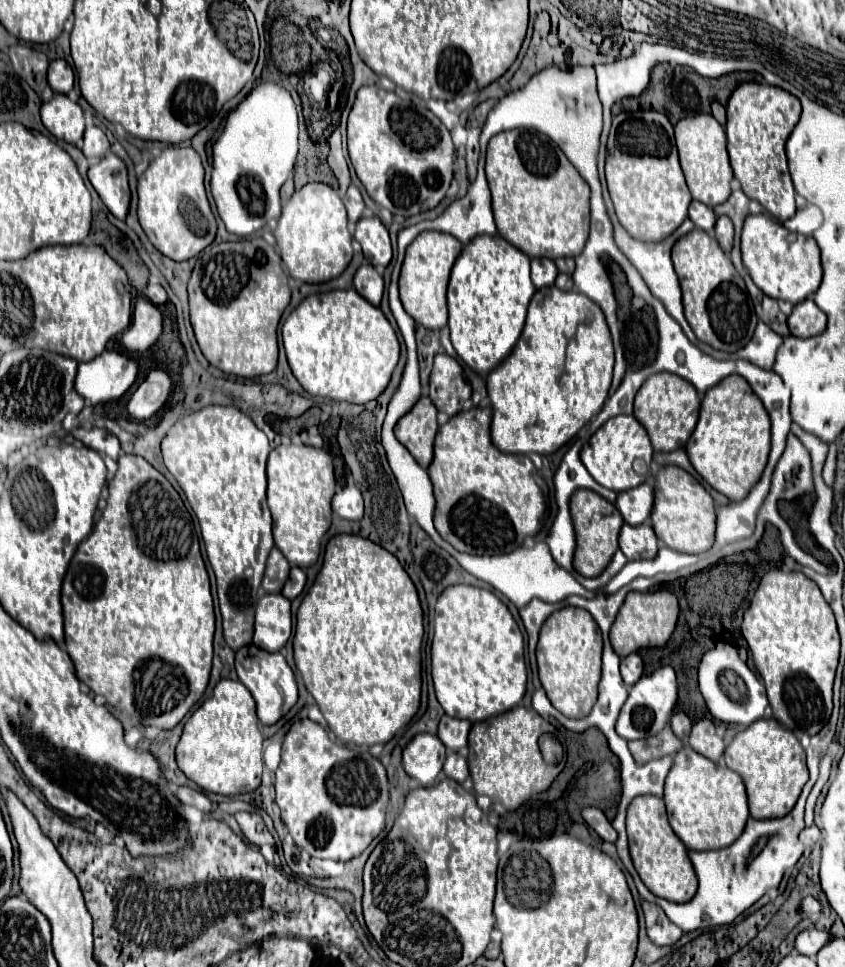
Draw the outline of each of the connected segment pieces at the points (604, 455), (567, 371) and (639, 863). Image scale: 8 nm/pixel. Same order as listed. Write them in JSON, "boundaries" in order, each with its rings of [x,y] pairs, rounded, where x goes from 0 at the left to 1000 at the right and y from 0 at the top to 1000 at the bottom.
{"boundaries":[[[[729,429],[720,433],[689,462],[689,479],[696,489],[717,506],[729,510],[755,504],[767,497],[769,493],[769,479],[772,479],[772,460],[767,454],[764,444],[753,435],[750,429]]],[[[658,295],[637,299],[625,315],[622,336],[613,355],[604,367],[575,390],[575,402],[585,423],[580,442],[582,458],[596,468],[651,471],[660,466],[684,448],[693,435],[710,427],[720,411],[724,380],[727,361],[712,320],[693,305],[682,301],[665,301]]],[[[753,824],[741,843],[741,859],[746,870],[746,884],[760,913],[776,926],[798,934],[817,932],[824,923],[824,903],[814,888],[809,872],[798,863],[788,847],[786,828],[781,824]]]]}

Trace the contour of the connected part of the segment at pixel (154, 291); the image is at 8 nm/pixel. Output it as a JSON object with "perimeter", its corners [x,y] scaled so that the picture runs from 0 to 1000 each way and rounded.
{"perimeter":[[[178,293],[173,299],[173,307],[182,313],[182,315],[192,315],[196,311],[196,301],[189,293]]]}

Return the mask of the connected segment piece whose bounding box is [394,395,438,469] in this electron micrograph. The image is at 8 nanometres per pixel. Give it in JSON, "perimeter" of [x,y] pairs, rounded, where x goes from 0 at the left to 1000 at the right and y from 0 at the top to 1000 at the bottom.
{"perimeter":[[[499,408],[492,419],[469,437],[471,456],[490,471],[490,475],[504,485],[511,477],[511,460],[514,450],[518,446],[516,437],[518,423],[509,415],[509,411]]]}

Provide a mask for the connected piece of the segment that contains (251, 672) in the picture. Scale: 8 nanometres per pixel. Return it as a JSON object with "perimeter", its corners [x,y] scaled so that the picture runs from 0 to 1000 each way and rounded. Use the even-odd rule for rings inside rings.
{"perimeter":[[[301,667],[284,669],[279,673],[279,694],[284,704],[293,710],[303,725],[303,739],[310,750],[324,750],[331,741],[336,741],[343,731],[353,723],[353,710],[348,706],[348,694],[338,686],[338,681],[331,675],[317,675]]]}

